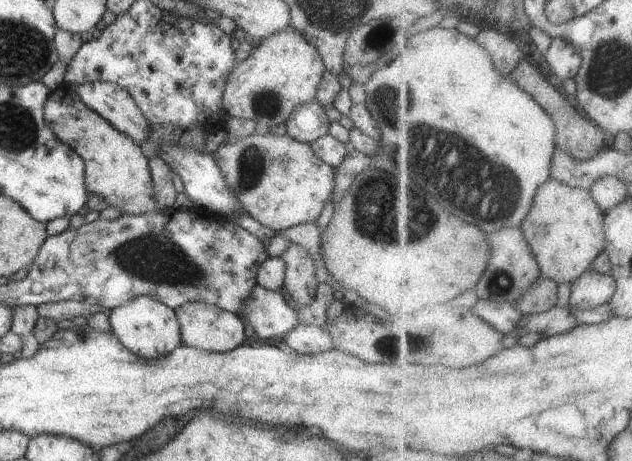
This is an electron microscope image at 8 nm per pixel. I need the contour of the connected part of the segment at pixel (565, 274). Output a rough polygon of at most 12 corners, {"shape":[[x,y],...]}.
{"shape":[[551,178],[523,224],[542,271],[574,283],[606,250],[594,194]]}

